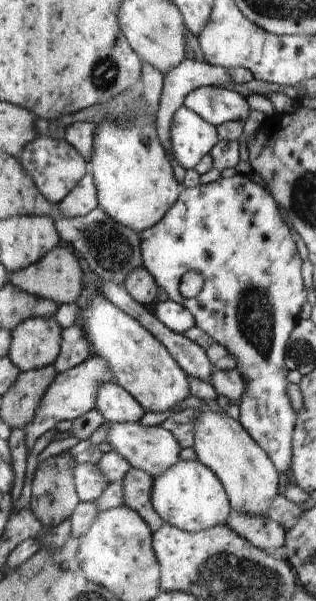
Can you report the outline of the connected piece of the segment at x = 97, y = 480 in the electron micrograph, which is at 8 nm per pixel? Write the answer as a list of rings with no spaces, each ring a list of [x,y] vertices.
[[[76,464],[73,476],[79,502],[95,502],[109,485],[97,464]]]

